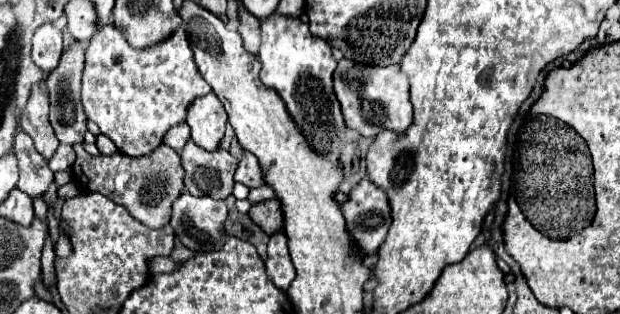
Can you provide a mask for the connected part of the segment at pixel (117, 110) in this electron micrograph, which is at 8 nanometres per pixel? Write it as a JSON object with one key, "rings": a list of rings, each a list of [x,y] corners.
{"rings":[[[113,24],[105,26],[105,30],[99,30],[87,44],[83,92],[81,92],[85,114],[91,122],[95,122],[101,128],[101,134],[111,138],[119,148],[119,152],[127,156],[145,156],[151,150],[155,150],[163,142],[163,134],[171,126],[185,122],[187,108],[193,104],[193,100],[209,92],[211,86],[197,72],[189,36],[181,26],[165,42],[159,42],[157,46],[149,46],[147,50],[137,50],[129,46],[121,30],[117,30]]]}

